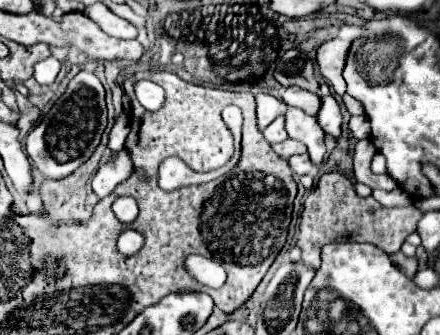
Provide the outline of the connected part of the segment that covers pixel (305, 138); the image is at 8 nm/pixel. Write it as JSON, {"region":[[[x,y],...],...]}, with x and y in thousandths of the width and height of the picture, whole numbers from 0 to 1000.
{"region":[[[655,322],[650,334],[650,394],[659,412],[695,430],[700,460],[718,496],[727,496],[741,472],[736,424],[739,394],[727,382],[714,346],[686,334],[682,322]]]}

